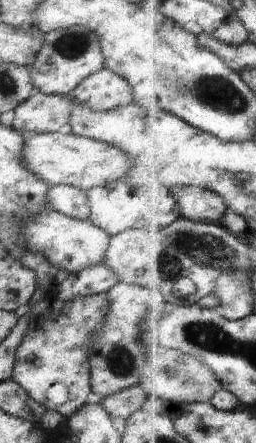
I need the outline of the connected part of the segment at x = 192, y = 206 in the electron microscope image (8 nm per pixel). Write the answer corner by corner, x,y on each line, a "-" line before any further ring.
198,186
178,187
172,190
180,206
180,214
192,220
220,223
230,208
226,198
212,190

